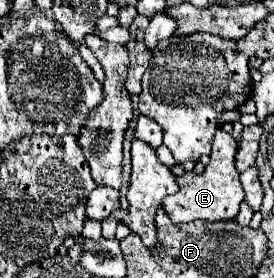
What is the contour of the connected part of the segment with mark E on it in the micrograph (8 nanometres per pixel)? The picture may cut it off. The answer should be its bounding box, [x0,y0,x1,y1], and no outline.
[162,129,244,223]

